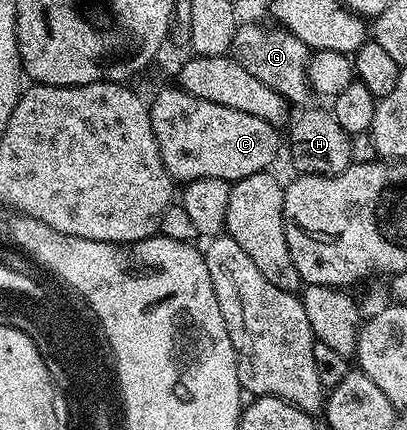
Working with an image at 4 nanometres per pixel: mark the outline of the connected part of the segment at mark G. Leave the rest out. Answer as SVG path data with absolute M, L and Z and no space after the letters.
M238 25L234 36L231 54L237 59L255 80L263 80L267 88L279 92L290 104L305 102L311 97L311 83L309 81L309 63L311 51L303 44L303 40L296 38L291 31L280 25L273 26L245 26Z

